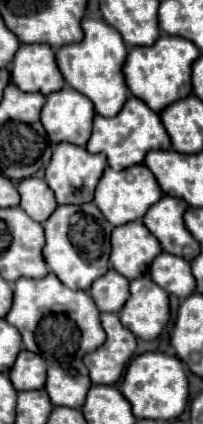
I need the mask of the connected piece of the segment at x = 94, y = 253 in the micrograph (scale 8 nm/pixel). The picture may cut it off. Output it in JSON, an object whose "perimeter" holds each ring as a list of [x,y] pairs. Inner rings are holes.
{"perimeter":[[[93,202],[81,206],[57,206],[43,228],[47,238],[43,248],[45,262],[49,270],[71,290],[89,290],[93,280],[109,270],[109,240],[113,226],[105,220],[101,210]]]}

